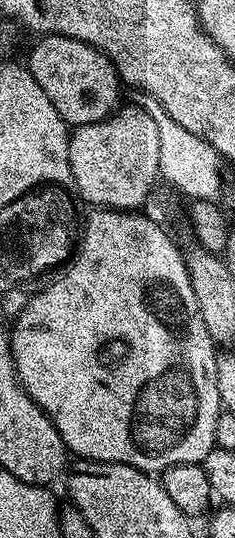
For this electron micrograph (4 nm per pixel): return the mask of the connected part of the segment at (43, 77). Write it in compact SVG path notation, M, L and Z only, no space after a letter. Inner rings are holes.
M43 35L39 40L42 41L30 52L28 67L32 78L36 78L36 82L40 82L40 90L44 90L44 94L48 94L48 102L52 102L52 106L56 106L56 110L67 125L77 126L100 122L119 107L118 95L124 92L124 85L118 78L117 70L114 69L113 60L108 59L103 52L96 50L91 44L85 44L76 38Z

